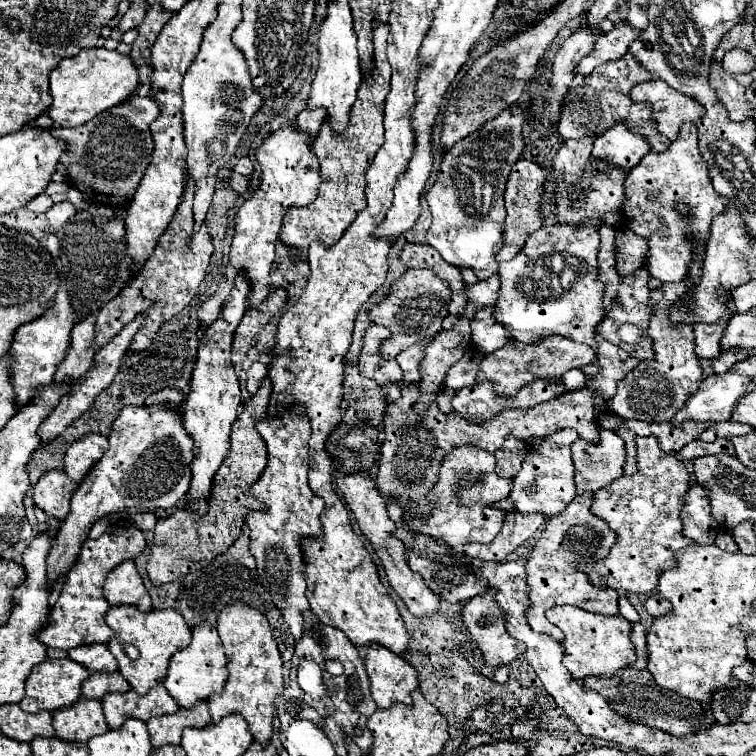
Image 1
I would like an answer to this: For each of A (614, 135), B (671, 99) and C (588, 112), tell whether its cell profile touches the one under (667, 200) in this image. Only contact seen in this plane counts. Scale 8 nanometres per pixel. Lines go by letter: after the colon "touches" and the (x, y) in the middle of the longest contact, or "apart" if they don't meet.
A: touches (639, 161)
B: touches (680, 128)
C: touches (661, 151)

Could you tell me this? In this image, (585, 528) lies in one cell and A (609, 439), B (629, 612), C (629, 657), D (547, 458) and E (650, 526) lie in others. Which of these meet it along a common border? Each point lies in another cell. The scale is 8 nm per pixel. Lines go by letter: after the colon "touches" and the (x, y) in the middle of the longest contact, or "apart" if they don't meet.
A: touches (586, 492)
B: touches (617, 605)
C: touches (576, 607)
D: touches (563, 509)
E: touches (599, 559)

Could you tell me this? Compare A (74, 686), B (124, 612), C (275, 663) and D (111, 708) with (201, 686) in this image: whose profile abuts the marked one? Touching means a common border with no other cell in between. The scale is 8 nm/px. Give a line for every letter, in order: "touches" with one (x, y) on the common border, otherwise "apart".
A: apart
B: touches (177, 651)
C: touches (226, 663)
D: touches (170, 693)

